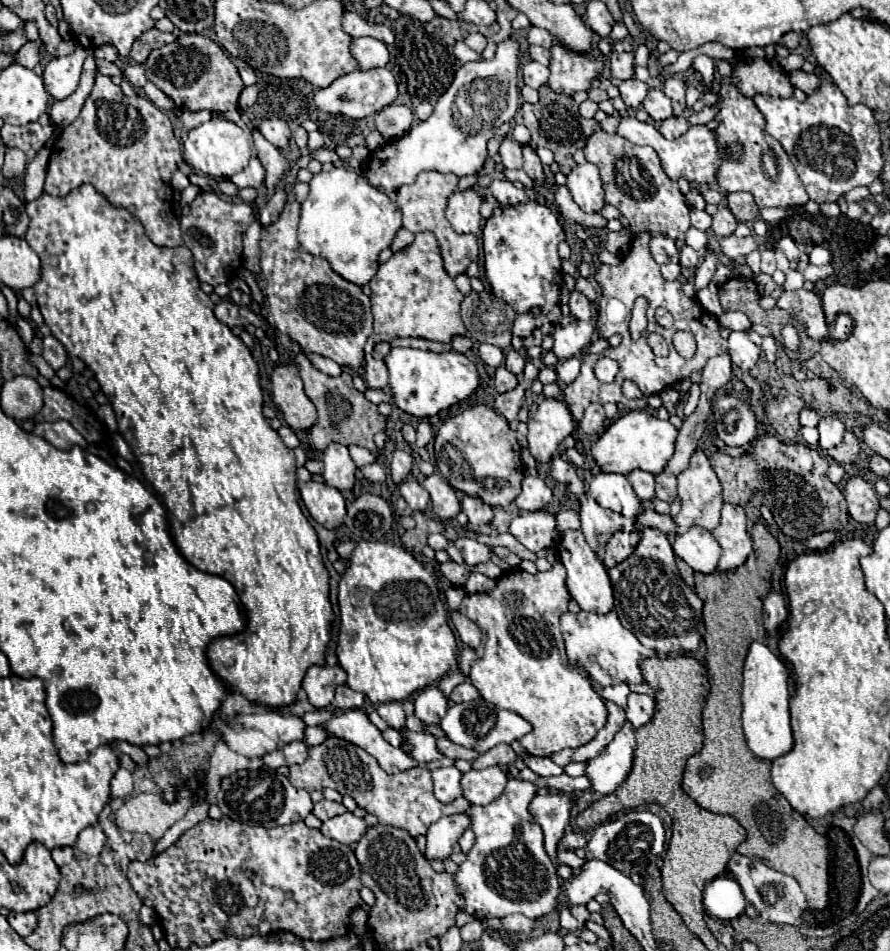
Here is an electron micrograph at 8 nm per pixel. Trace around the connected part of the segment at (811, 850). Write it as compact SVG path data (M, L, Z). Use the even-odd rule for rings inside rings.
M756 523L752 527L752 541L756 543L756 557L752 553L752 557L734 571L714 571L710 575L696 573L696 593L704 601L702 614L706 625L704 641L708 651L706 667L710 695L702 713L704 747L688 759L682 787L700 807L738 819L738 823L748 831L748 839L738 847L738 853L758 857L772 869L792 875L800 883L808 905L812 909L824 909L828 903L828 841L790 807L782 793L776 791L770 781L770 761L764 761L750 751L740 723L742 667L750 643L766 637L762 599L772 590L772 567L780 557L780 545L764 523Z

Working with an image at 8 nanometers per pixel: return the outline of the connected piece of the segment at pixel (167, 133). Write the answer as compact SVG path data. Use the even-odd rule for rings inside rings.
M98 75L78 119L54 141L44 191L64 197L82 183L92 183L116 207L134 213L156 245L180 247L180 221L174 215L170 179L182 163L182 147L164 111L146 97L126 97L108 75Z

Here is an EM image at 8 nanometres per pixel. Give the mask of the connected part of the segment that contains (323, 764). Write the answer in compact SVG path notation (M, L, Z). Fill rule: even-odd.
M328 737L322 745L316 745L310 749L310 757L304 763L292 765L290 783L306 791L314 791L314 789L322 791L324 787L344 791L358 803L358 807L362 807L366 813L376 815L382 825L404 829L412 837L424 835L428 827L440 817L448 813L450 815L462 813L470 807L466 799L458 799L460 803L456 801L450 805L440 803L432 793L432 777L426 767L414 767L414 769L406 769L402 773L390 775L364 749L338 737ZM444 807L450 807L450 811L446 811Z

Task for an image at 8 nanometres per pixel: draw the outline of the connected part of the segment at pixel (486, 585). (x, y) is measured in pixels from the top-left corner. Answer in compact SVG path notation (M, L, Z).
M472 571L464 589L466 589L466 593L480 593L480 591L490 591L494 587L494 583L496 583L496 579L488 579L484 575L474 575L474 571Z

